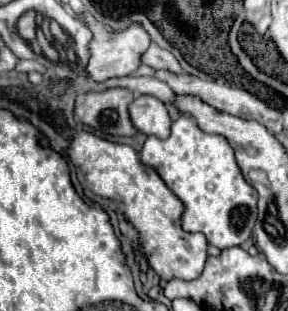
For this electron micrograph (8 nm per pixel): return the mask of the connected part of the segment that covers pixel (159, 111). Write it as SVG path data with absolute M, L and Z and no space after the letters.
M138 95L130 103L130 121L144 135L154 135L158 139L166 139L170 135L172 121L168 109L156 97Z

